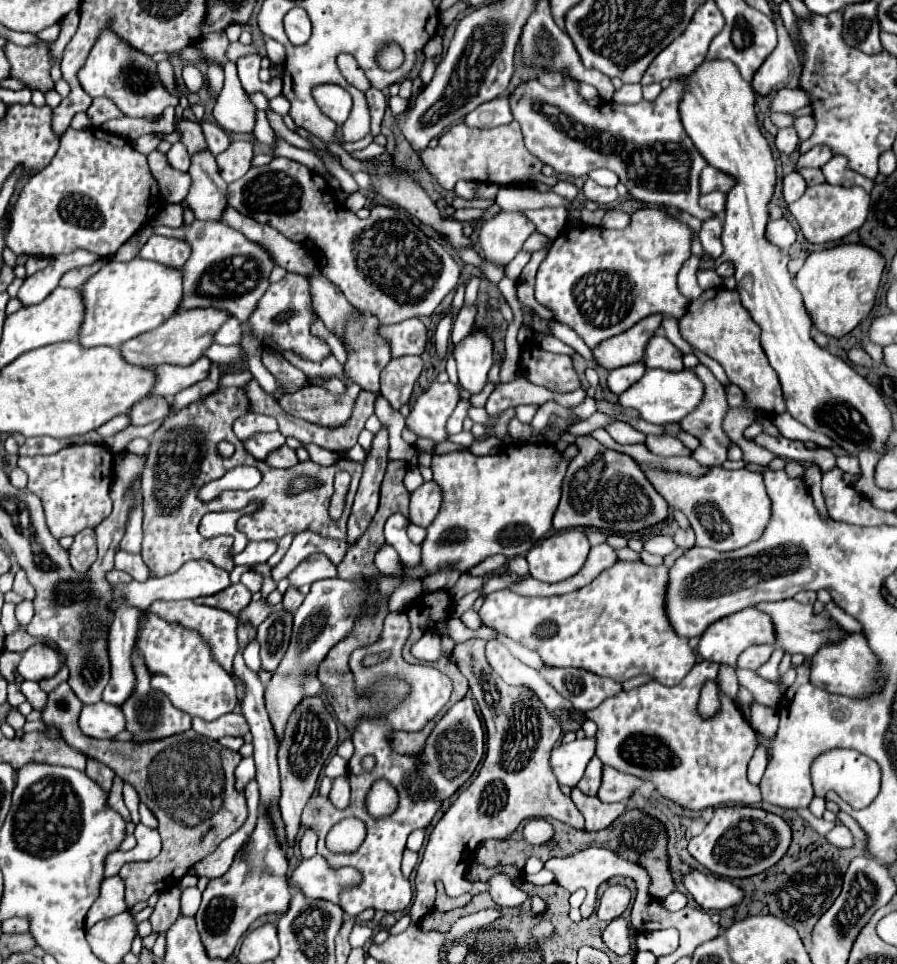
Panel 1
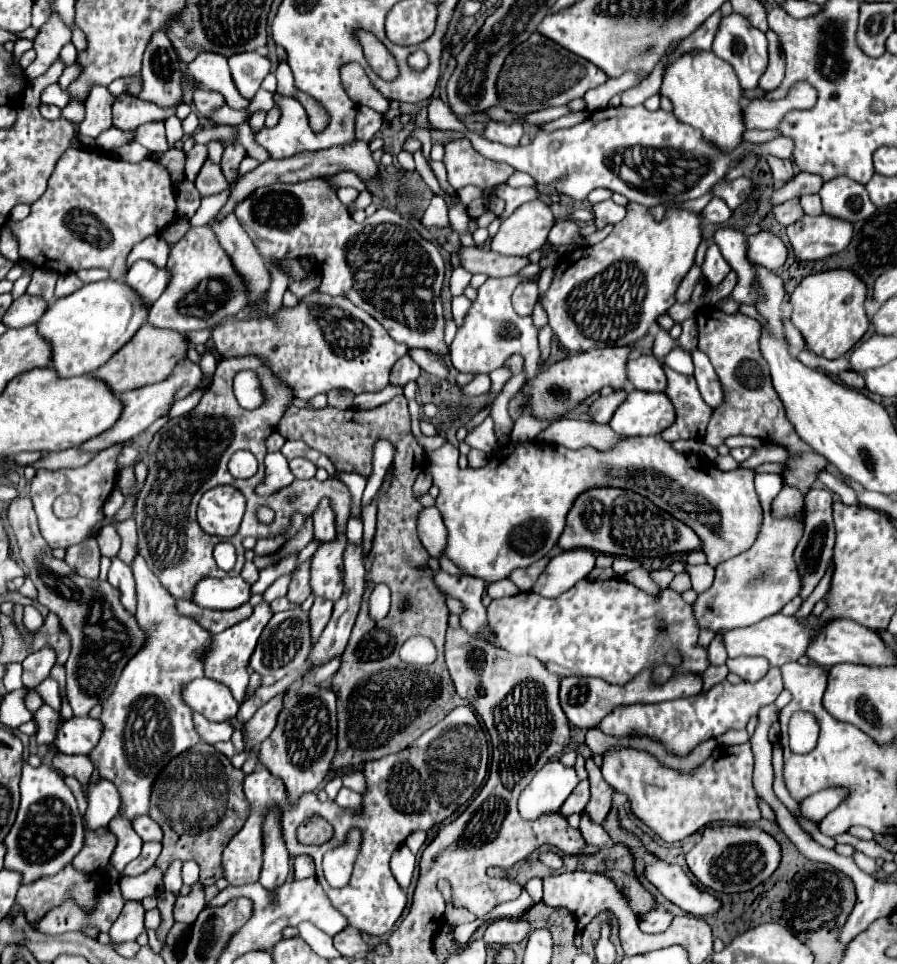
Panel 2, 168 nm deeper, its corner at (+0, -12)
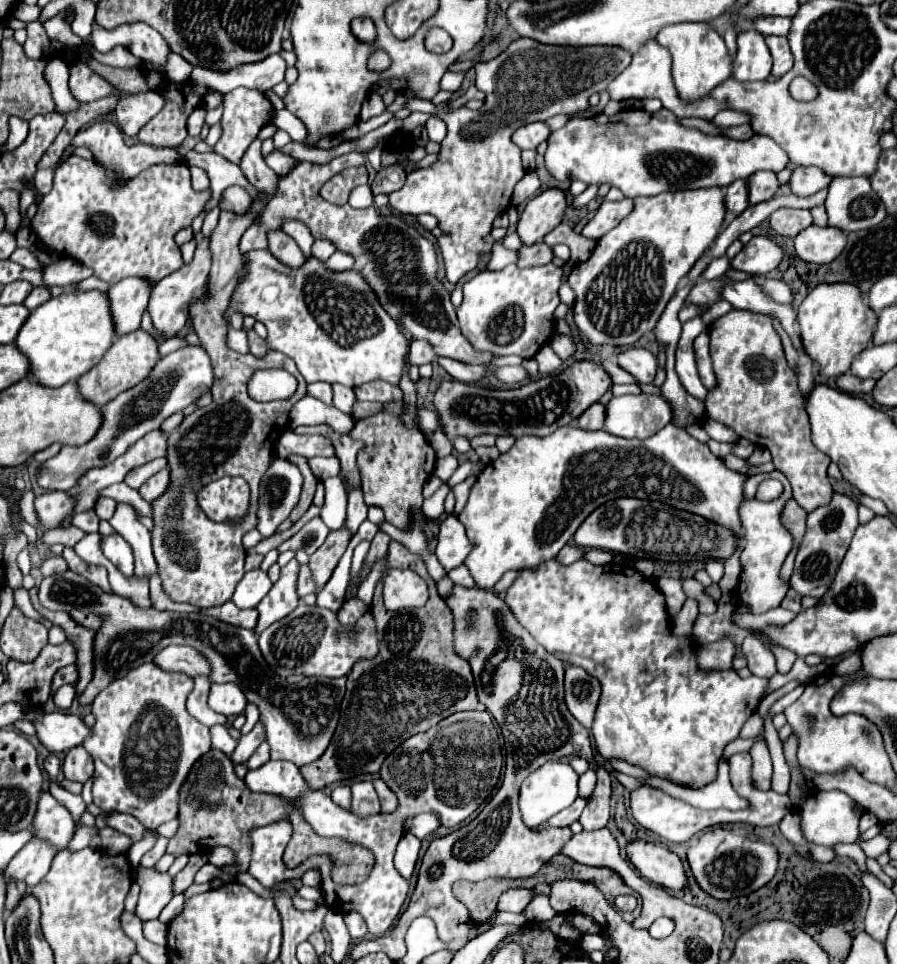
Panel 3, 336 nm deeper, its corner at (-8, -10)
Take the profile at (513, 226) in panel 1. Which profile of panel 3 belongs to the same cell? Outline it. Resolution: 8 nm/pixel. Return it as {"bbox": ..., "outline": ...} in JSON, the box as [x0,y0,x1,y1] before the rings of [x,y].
{"bbox":[517,189,567,245],"outline":[[[547,189],[541,195],[533,197],[525,205],[517,223],[517,235],[521,243],[535,245],[543,241],[543,237],[561,223],[565,207],[567,201],[561,189]]]}

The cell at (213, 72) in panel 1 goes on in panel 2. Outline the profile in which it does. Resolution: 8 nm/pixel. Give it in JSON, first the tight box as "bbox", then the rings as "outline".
{"bbox":[193,89,225,117],"outline":[[[195,89],[193,91],[193,105],[203,117],[207,117],[213,109],[221,107],[223,103],[225,103],[225,99],[217,91],[209,91],[209,89]]]}

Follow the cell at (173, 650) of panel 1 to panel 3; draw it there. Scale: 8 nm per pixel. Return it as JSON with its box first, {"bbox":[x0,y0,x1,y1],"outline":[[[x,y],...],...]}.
{"bbox":[209,683,247,715],"outline":[[[211,683],[209,707],[221,715],[241,715],[245,711],[247,697],[235,683]]]}

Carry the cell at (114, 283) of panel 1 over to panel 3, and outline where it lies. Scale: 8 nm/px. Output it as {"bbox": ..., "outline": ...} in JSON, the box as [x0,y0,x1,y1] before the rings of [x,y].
{"bbox":[15,291,117,387],"outline":[[[73,291],[51,297],[37,307],[25,321],[15,345],[29,357],[29,377],[47,385],[61,387],[93,369],[117,339],[111,303],[103,291]]]}

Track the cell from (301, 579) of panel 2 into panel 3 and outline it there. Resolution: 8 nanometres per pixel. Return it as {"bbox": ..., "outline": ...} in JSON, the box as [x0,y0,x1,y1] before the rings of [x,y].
{"bbox":[309,529,349,591],"outline":[[[343,529],[339,531],[331,531],[325,539],[325,543],[309,557],[309,569],[311,569],[311,577],[315,581],[317,591],[329,581],[333,569],[337,567],[341,555],[345,553],[349,543],[349,533]]]}

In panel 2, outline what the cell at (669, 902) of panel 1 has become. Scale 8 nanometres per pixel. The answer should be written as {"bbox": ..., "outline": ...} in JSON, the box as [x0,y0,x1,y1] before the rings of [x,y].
{"bbox":[639,909,673,933],"outline":[[[651,909],[647,915],[643,915],[639,919],[639,925],[641,925],[641,931],[645,933],[661,933],[669,927],[673,919],[673,913],[671,911],[665,911],[665,909]]]}

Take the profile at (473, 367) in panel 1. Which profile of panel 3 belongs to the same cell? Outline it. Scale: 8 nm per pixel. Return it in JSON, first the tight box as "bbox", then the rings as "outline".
{"bbox":[457,263,561,359],"outline":[[[553,263],[531,267],[531,269],[519,269],[515,265],[507,265],[501,271],[481,271],[463,285],[463,303],[457,309],[459,325],[463,337],[471,343],[475,351],[485,351],[493,355],[519,355],[525,359],[531,359],[539,347],[549,339],[549,333],[553,333],[553,311],[559,305],[559,285],[561,285],[561,267],[555,267]]]}

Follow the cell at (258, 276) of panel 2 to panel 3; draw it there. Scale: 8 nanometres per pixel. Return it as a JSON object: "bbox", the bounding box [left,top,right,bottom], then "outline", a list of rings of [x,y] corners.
{"bbox":[225,251,411,387],"outline":[[[249,251],[243,255],[243,273],[237,279],[225,319],[229,321],[233,313],[241,313],[243,317],[251,315],[255,321],[261,321],[267,327],[269,349],[283,351],[287,357],[291,357],[307,383],[325,381],[355,387],[373,379],[383,379],[397,385],[403,377],[405,357],[411,341],[405,339],[395,321],[391,321],[379,301],[375,301],[375,293],[367,289],[367,283],[363,277],[359,277],[359,273],[327,273],[325,263],[317,261],[315,257],[311,257],[297,271],[291,271],[269,251]]]}

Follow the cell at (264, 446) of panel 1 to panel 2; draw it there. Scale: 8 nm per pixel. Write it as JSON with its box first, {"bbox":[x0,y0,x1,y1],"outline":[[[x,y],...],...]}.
{"bbox":[257,453,295,495],"outline":[[[267,453],[265,457],[265,479],[257,487],[257,495],[273,495],[275,491],[281,491],[283,487],[291,485],[295,481],[295,475],[291,475],[287,459],[277,453]]]}

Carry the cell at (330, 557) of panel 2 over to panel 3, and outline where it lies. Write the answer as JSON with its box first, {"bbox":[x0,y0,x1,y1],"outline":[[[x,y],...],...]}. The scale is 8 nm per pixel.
{"bbox":[345,489,367,535],"outline":[[[361,489],[349,493],[349,505],[347,505],[347,519],[345,519],[345,529],[349,529],[351,535],[357,533],[359,525],[367,519],[367,505],[363,501]]]}

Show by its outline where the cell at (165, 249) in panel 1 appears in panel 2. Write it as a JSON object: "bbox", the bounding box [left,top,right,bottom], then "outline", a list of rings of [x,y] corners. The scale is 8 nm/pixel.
{"bbox":[123,261,169,305],"outline":[[[135,261],[123,279],[135,293],[143,299],[143,303],[153,305],[155,299],[165,291],[169,275],[165,269],[157,269],[151,261]]]}

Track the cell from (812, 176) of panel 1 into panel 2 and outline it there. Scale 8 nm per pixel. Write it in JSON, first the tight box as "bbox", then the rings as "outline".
{"bbox":[801,195,821,217],"outline":[[[805,195],[803,199],[801,199],[801,207],[803,207],[803,211],[807,213],[807,215],[811,215],[811,217],[817,217],[819,213],[821,213],[821,199],[819,199],[819,195]]]}

